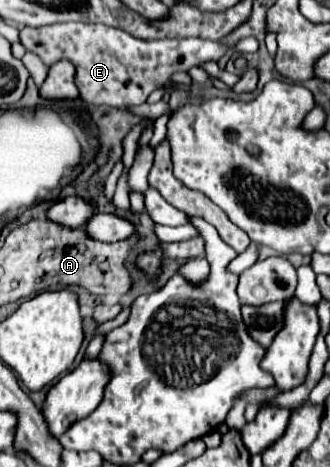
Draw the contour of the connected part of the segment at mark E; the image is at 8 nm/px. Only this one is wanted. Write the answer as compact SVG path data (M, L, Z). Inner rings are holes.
M64 22L42 28L22 28L20 42L28 52L40 56L46 66L58 60L70 60L76 68L76 86L80 100L86 104L104 102L110 106L130 106L144 104L150 92L168 84L174 72L190 70L206 60L220 60L226 54L226 46L212 40L184 38L184 40L140 40L122 32L120 28L110 28L104 24L84 24L84 22Z

